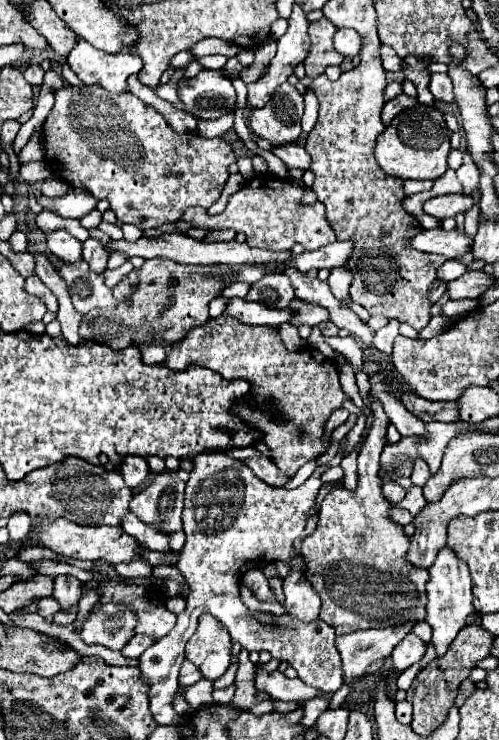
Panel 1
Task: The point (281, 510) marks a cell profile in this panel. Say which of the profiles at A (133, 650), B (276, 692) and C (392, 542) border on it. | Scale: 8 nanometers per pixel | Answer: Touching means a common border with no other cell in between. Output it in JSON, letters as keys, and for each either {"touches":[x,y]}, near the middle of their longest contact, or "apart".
{"A":{"touches":[145,650]},"B":{"touches":[309,685]},"C":{"touches":[329,625]}}

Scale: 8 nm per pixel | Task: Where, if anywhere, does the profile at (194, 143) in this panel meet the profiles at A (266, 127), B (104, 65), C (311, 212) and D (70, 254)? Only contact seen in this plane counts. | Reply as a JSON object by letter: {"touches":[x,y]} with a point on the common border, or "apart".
{"A":"apart","B":{"touches":[105,87]},"C":{"touches":[191,206]},"D":"apart"}

